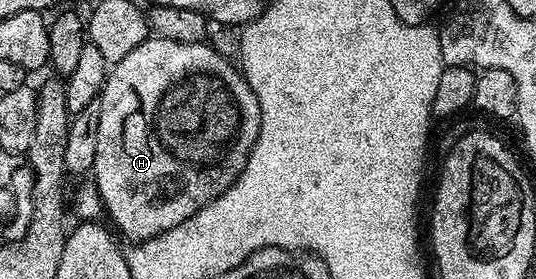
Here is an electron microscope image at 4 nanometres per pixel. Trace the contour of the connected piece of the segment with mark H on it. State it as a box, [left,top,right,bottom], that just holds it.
[91,36,261,243]

